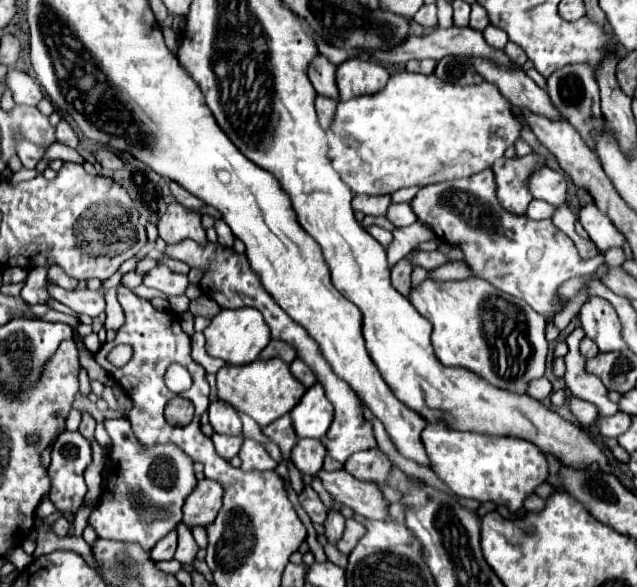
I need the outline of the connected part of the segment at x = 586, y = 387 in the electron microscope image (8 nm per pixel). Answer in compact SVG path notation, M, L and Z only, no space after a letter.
M579 324L565 338L565 342L569 346L569 352L565 354L565 366L567 366L565 384L567 384L567 388L571 390L573 396L577 396L581 400L587 400L587 402L591 402L591 404L597 406L597 412L599 412L597 418L595 418L595 422L597 422L603 416L615 414L619 408L617 408L617 404L613 404L607 398L607 388L603 386L603 382L585 372L585 358L579 352L579 340L583 336L585 336L585 332L581 330L581 324Z

